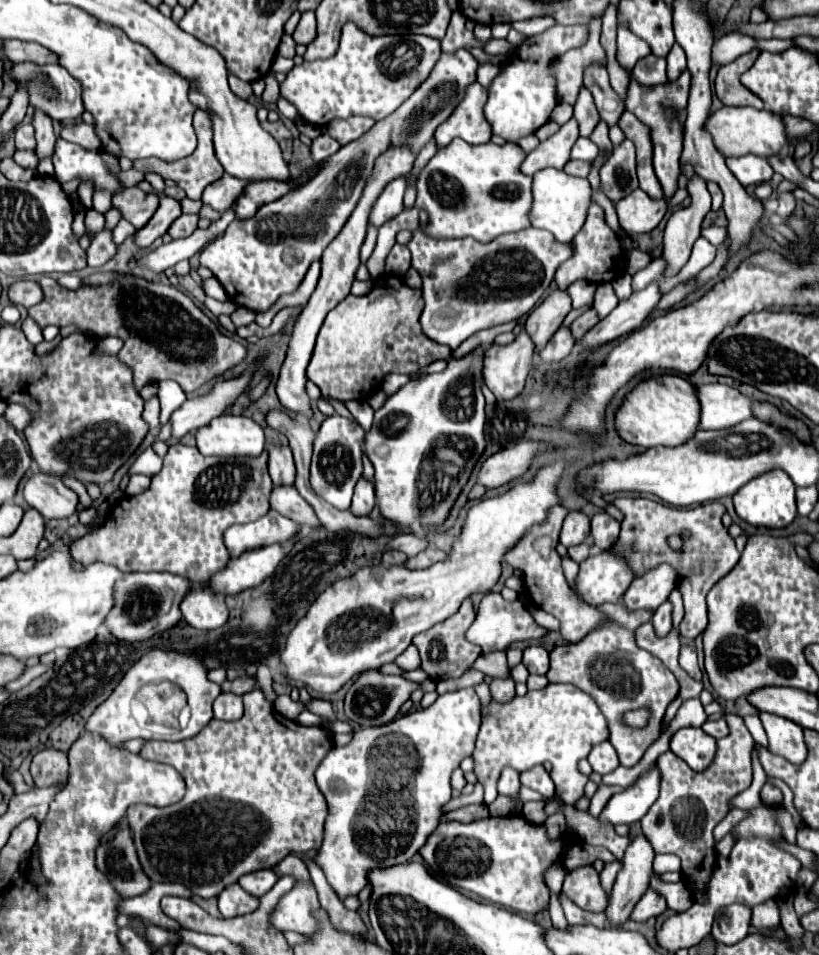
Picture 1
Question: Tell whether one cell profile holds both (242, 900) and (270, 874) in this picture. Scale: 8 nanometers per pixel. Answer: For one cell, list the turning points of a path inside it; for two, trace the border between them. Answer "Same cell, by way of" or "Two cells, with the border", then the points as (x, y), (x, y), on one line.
Two cells, with the border (238, 882), (246, 891), (248, 891), (248, 893), (254, 894), (256, 897), (261, 898)

